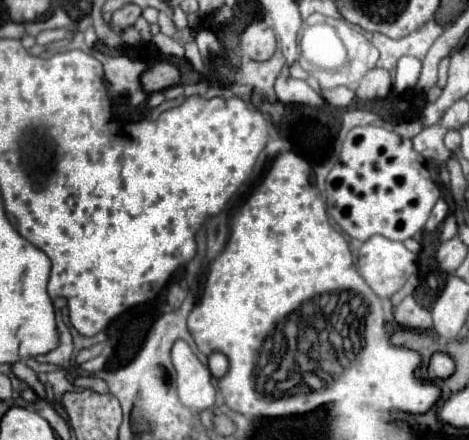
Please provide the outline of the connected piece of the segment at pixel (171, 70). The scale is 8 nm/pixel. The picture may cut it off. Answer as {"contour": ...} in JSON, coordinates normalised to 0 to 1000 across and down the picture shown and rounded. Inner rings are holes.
{"contour":[[[337,141],[303,168],[303,200],[316,214],[354,205],[362,195],[375,195],[380,186],[384,186],[384,164],[358,141]]]}

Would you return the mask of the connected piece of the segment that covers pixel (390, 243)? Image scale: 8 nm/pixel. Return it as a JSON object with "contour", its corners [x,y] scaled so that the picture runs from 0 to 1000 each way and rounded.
{"contour":[[[793,536],[763,568],[768,623],[810,677],[832,677],[861,650],[870,627],[891,614],[887,591],[891,582],[857,550],[819,536]]]}

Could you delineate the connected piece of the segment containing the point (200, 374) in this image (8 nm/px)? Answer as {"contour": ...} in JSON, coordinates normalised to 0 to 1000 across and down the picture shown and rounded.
{"contour":[[[392,773],[371,777],[367,827],[380,850],[380,900],[388,918],[422,936],[443,932],[461,909],[461,891],[448,868],[448,841],[422,818]]]}

